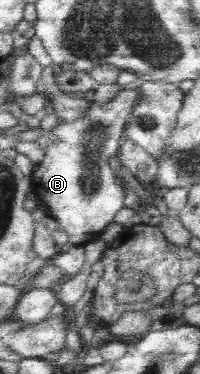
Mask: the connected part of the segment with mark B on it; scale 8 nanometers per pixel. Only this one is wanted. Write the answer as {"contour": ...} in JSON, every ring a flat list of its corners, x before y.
{"contour":[[123,89,116,98,104,106,92,104,86,118,74,121,61,120,49,135,56,143,47,146,43,161,38,164,32,173,31,190,39,203,46,206,48,215,52,216,68,235,71,245,82,246,90,241,97,241,101,232,114,222,114,218,121,215,124,205,124,190,121,183,116,179,112,168,108,165,108,158,119,151,125,134,128,116,139,102,137,90]]}

